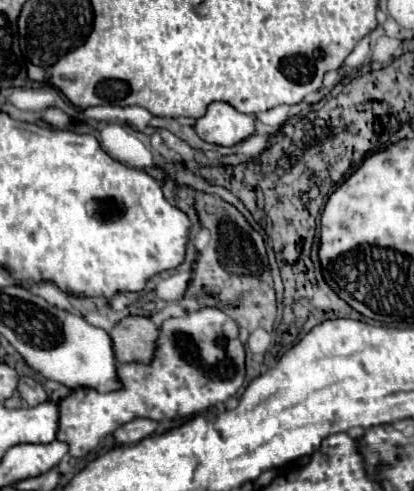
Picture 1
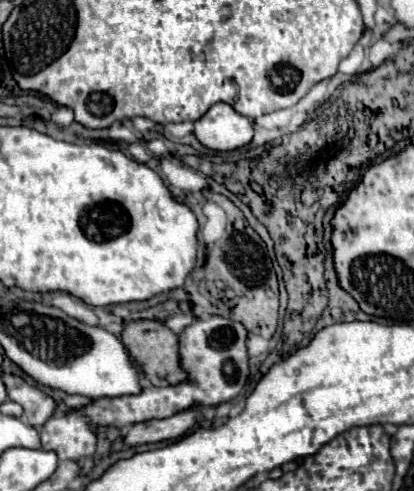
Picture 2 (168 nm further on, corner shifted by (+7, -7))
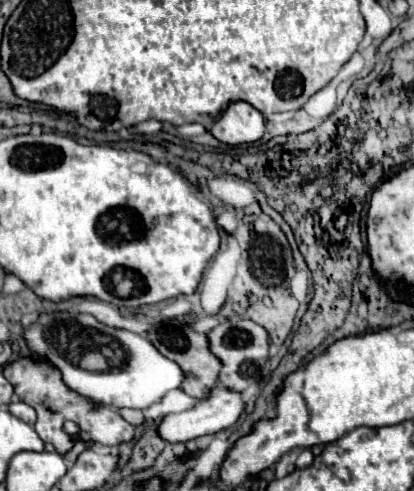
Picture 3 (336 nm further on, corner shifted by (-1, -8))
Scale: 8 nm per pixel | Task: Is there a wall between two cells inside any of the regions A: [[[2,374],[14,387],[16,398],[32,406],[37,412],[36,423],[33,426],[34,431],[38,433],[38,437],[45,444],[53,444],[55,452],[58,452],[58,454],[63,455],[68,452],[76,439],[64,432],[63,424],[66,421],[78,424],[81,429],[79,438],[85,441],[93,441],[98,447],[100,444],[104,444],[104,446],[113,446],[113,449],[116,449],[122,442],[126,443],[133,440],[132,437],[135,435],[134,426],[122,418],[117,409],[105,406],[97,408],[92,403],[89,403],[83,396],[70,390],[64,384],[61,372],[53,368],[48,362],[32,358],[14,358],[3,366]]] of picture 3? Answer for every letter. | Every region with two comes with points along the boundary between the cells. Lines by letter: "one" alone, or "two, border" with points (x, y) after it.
A: one

